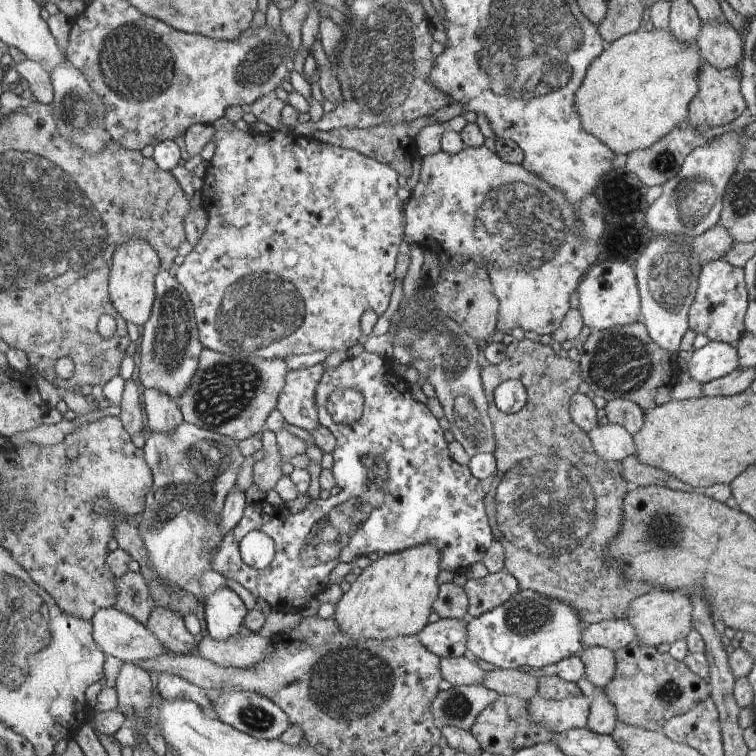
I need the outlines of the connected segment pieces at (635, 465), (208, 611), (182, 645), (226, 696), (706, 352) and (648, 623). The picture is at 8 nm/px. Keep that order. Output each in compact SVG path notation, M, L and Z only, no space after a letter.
M636 454L627 456L621 465L624 465L624 474L627 476L630 489L658 485L659 487L668 487L682 492L696 490L693 486L676 478L662 467L647 465Z
M224 587L206 598L204 612L209 635L219 641L239 631L246 606L236 592Z
M154 606L146 627L161 642L164 650L183 655L195 652L199 640L188 632L181 612L170 607Z
M223 691L219 699L211 706L214 708L214 716L254 738L279 739L291 724L288 714L276 702L256 691Z
M710 341L693 352L688 365L690 376L701 384L715 381L740 368L738 349L722 341Z
M662 587L653 588L643 597L635 598L625 618L635 628L637 640L648 646L657 647L659 644L686 639L694 629L692 627L692 603L688 594L681 590L666 590Z

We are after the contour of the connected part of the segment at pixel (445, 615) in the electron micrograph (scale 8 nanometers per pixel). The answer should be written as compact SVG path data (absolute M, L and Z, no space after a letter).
M453 581L440 585L439 601L435 602L435 609L441 619L467 618L470 610L467 591Z

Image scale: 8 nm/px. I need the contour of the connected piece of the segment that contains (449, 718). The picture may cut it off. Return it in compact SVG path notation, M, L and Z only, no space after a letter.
M482 684L452 686L447 691L440 691L432 704L433 717L443 726L470 731L477 716L501 696Z

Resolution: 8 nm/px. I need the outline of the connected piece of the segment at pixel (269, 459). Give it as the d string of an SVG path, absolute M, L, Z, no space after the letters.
M266 427L262 432L265 457L256 461L253 466L253 484L256 484L258 490L268 492L274 489L278 480L283 477L281 464L284 460L278 448L277 434Z

